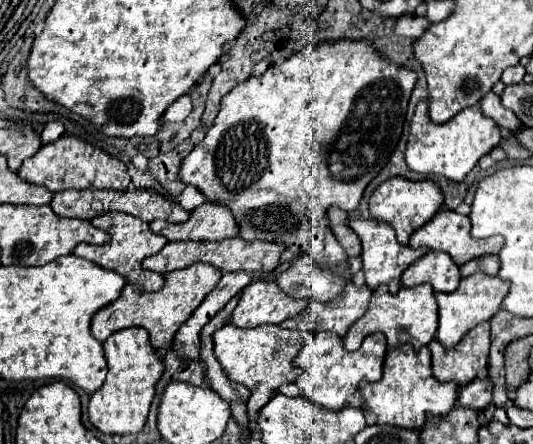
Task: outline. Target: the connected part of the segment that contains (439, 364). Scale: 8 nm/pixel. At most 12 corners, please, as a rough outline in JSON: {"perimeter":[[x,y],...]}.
{"perimeter":[[490,323],[474,327],[452,349],[436,339],[432,373],[464,387],[486,375]]}

